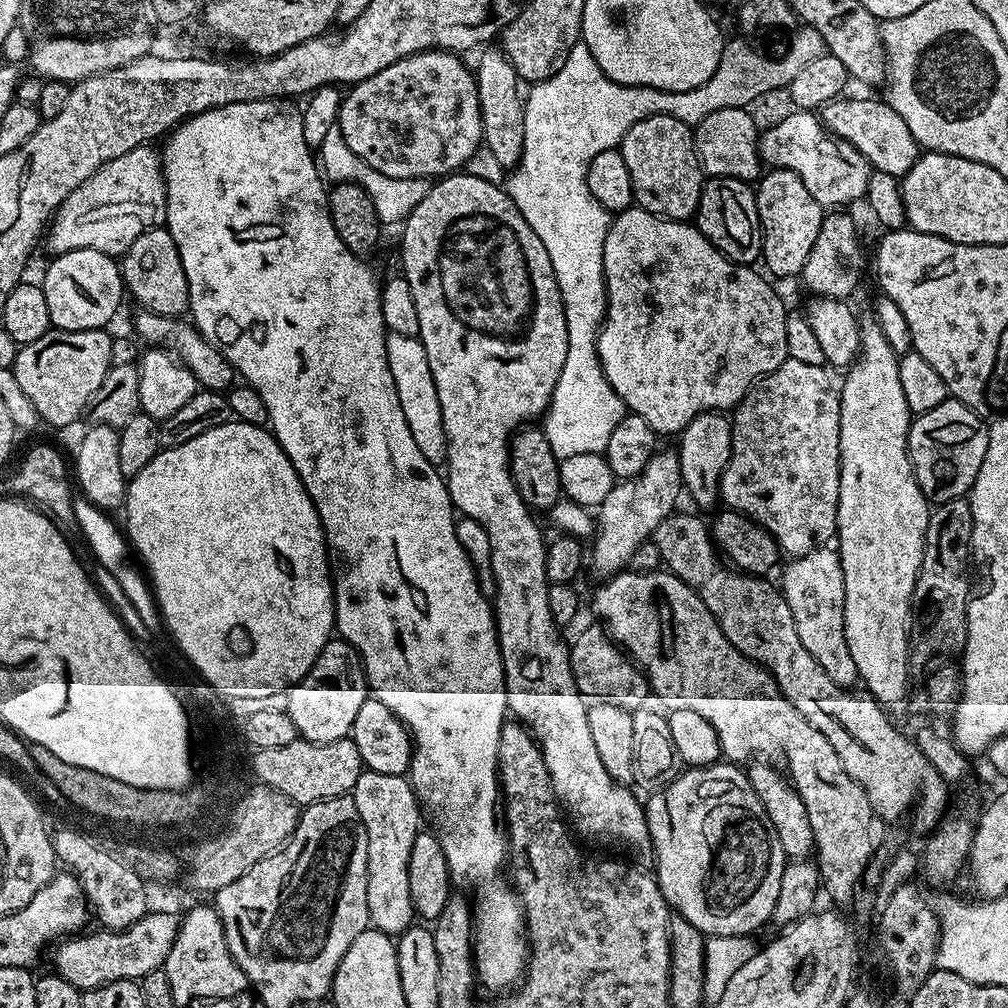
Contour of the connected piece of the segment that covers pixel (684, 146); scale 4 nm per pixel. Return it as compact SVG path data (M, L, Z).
M648 116L645 120L639 120L637 124L630 126L630 130L620 139L618 151L626 162L626 170L630 170L632 199L639 207L655 216L663 216L665 220L688 222L695 217L706 177L696 156L694 132L689 125L683 124L673 116Z

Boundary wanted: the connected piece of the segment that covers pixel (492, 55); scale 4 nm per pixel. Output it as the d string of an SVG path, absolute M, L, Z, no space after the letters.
M489 47L489 52L479 53L480 61L474 64L480 117L484 127L483 147L504 167L511 170L520 162L522 146L524 145L524 100L522 99L522 81L516 75L514 66L508 60L506 53L499 47Z

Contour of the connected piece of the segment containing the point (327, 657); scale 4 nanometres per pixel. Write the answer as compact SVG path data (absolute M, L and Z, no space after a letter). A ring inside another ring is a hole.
M333 638L322 646L322 654L318 654L308 673L287 689L287 696L286 711L294 722L297 737L311 744L325 744L343 740L351 733L360 707L370 696L370 689L358 653L350 642Z

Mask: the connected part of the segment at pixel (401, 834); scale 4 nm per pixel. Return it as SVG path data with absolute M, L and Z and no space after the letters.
M365 770L352 787L351 798L358 806L358 814L368 831L368 877L366 878L366 902L371 927L393 938L411 928L414 913L410 902L408 859L410 846L421 827L422 809L416 792L404 776L380 774Z

